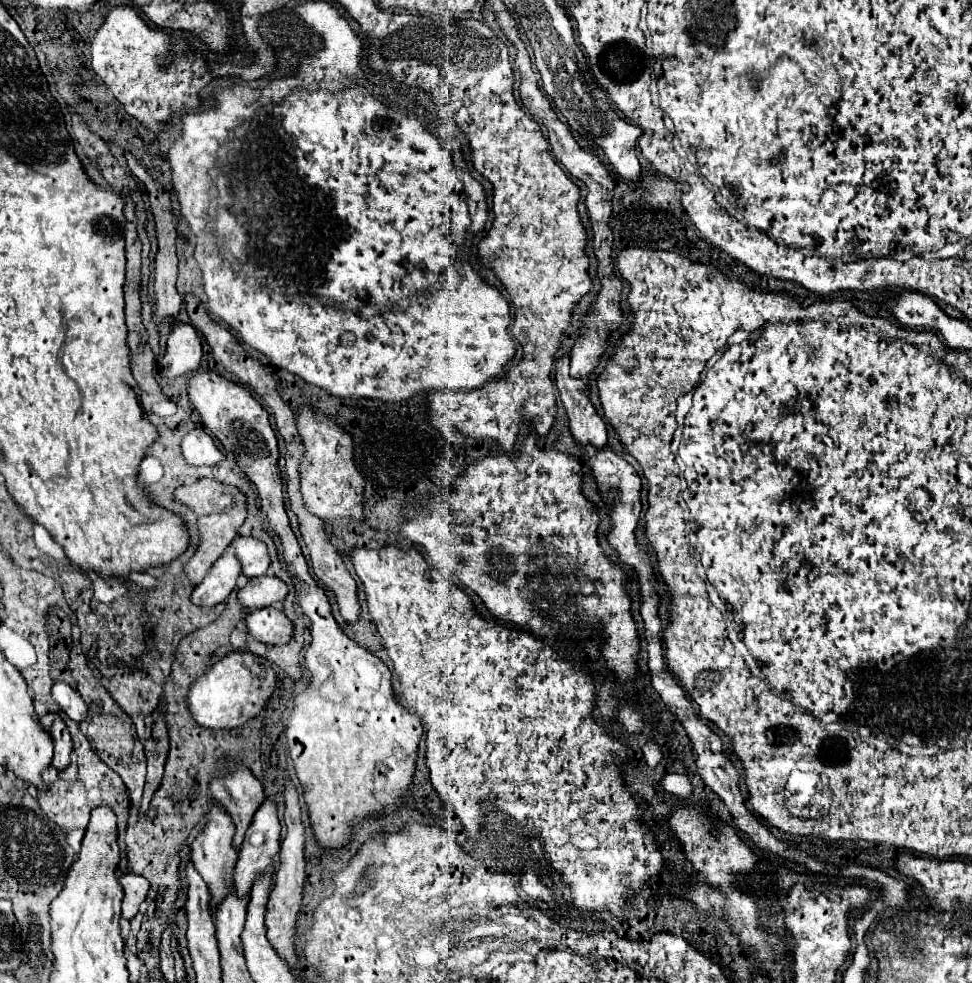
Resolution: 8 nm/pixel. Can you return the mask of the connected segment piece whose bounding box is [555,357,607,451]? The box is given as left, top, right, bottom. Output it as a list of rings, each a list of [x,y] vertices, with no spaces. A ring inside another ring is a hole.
[[[563,357],[555,363],[555,381],[569,417],[571,435],[579,449],[585,451],[587,445],[593,445],[597,449],[605,447],[607,445],[605,421],[595,413],[589,395],[583,393],[585,383],[569,375],[569,357]]]

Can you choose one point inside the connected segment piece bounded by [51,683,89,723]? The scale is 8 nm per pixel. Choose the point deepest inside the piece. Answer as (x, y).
(69, 700)

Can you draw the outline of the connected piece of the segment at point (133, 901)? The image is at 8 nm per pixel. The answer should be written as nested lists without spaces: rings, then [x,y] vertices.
[[[125,873],[119,877],[119,883],[125,889],[125,899],[123,899],[123,917],[125,919],[133,919],[139,911],[139,905],[145,901],[147,897],[147,889],[149,889],[149,881],[141,875],[133,875],[133,873]]]

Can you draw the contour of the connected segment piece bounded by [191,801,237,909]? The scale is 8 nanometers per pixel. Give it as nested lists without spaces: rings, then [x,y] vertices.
[[[213,801],[211,811],[209,811],[209,823],[207,827],[199,833],[199,837],[193,841],[193,865],[197,867],[199,875],[203,877],[203,881],[209,887],[211,893],[211,909],[217,907],[217,903],[221,903],[223,895],[225,895],[225,887],[221,887],[221,879],[225,877],[225,871],[229,871],[229,875],[233,875],[233,863],[237,863],[237,849],[233,847],[233,833],[235,833],[235,825],[231,821],[231,817],[223,811],[221,805],[217,805]]]

